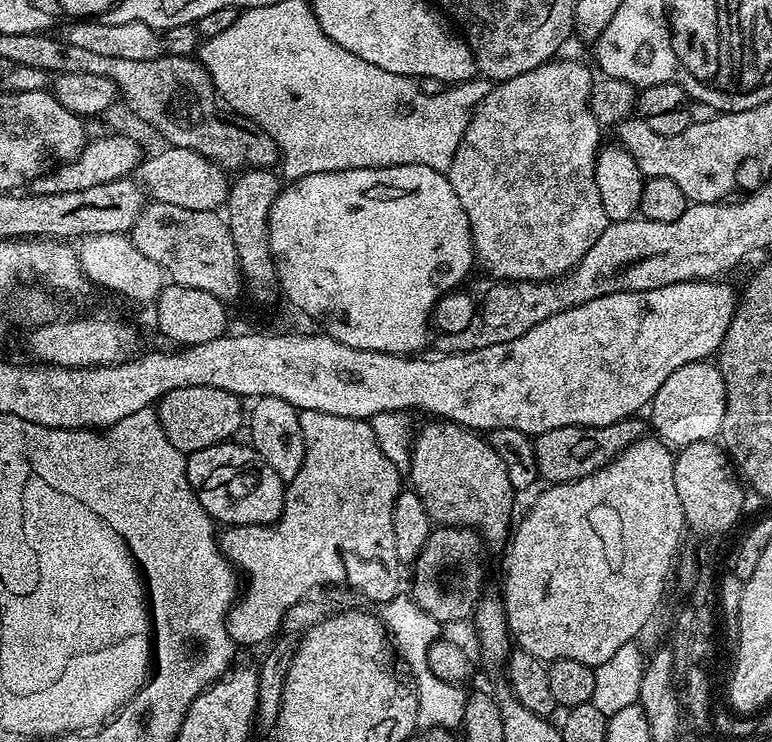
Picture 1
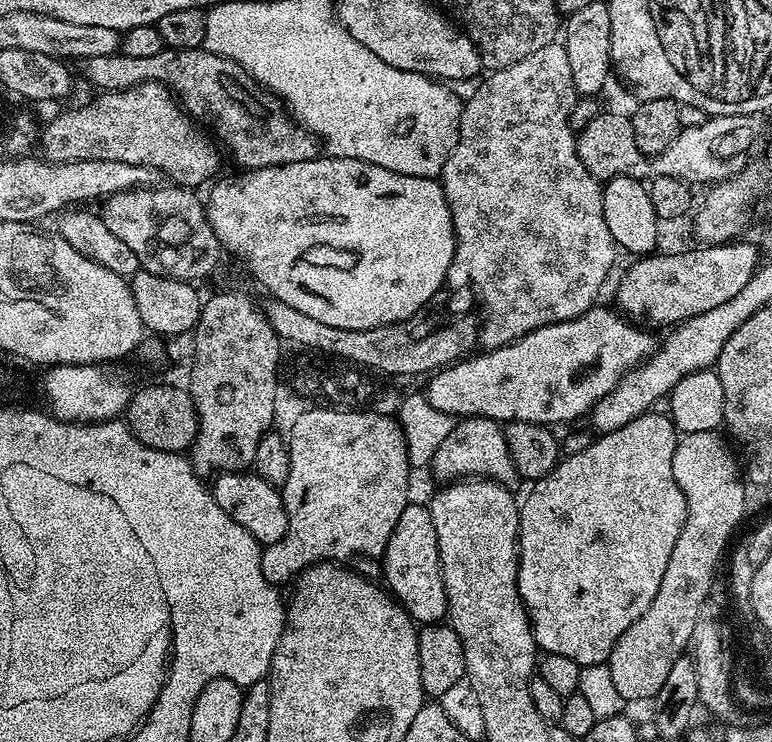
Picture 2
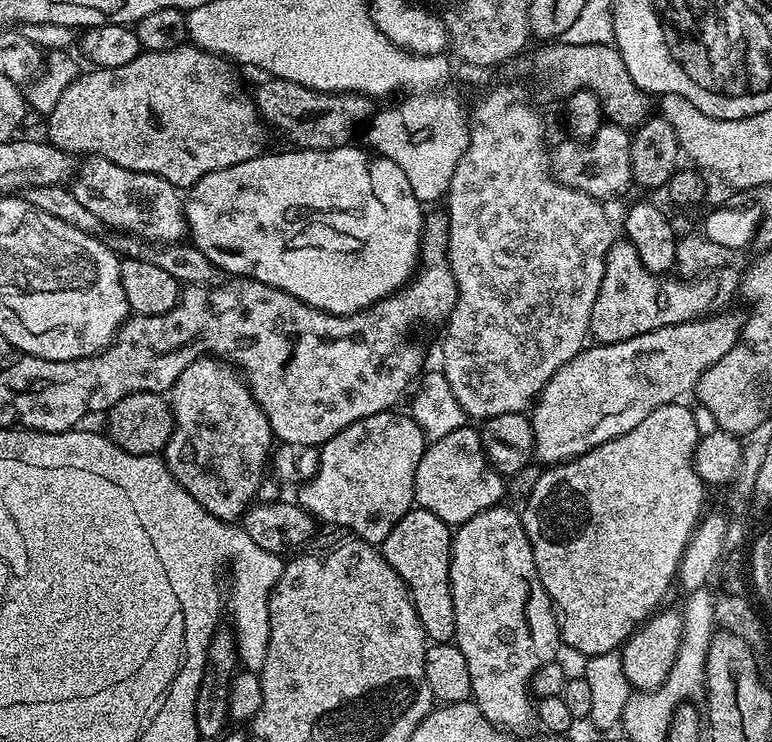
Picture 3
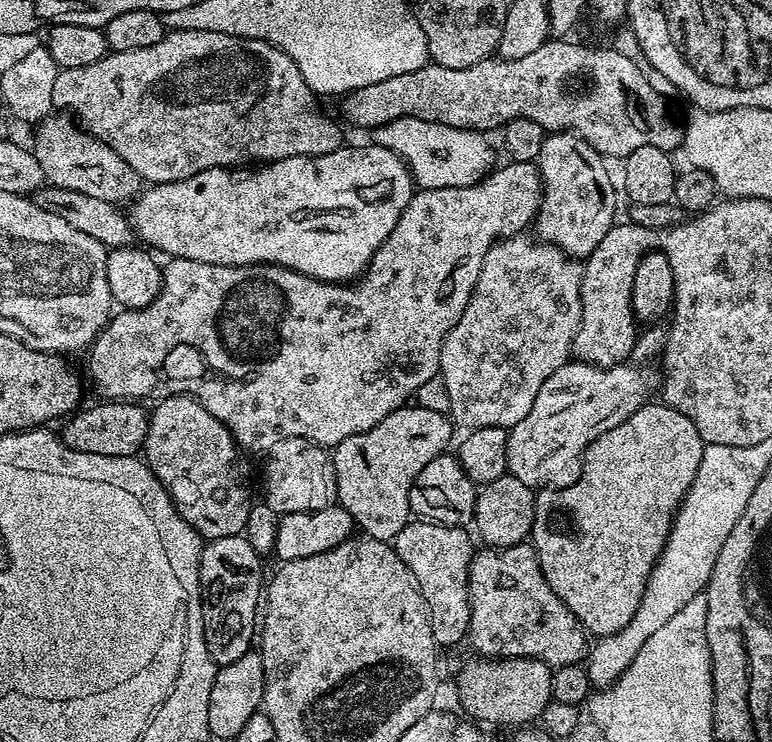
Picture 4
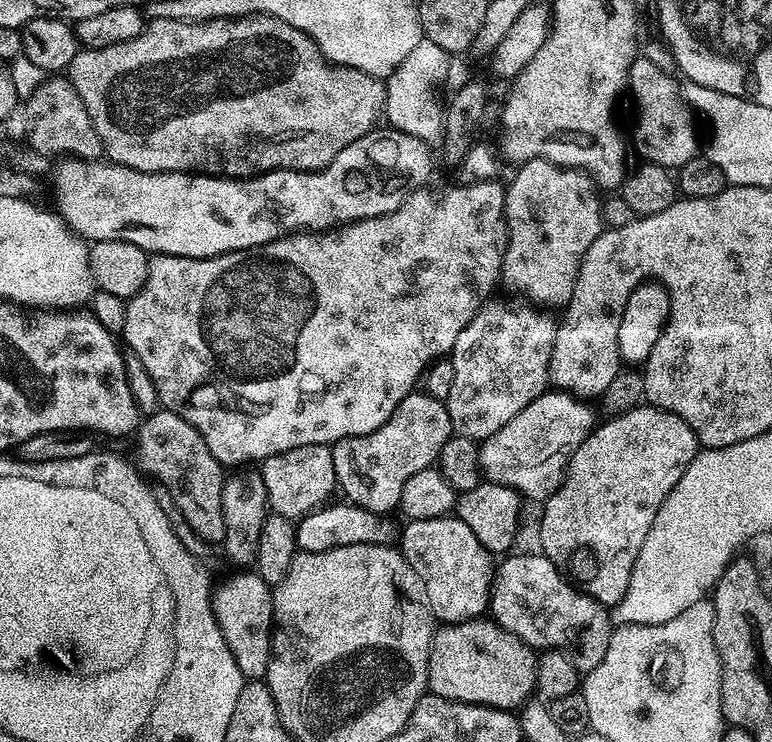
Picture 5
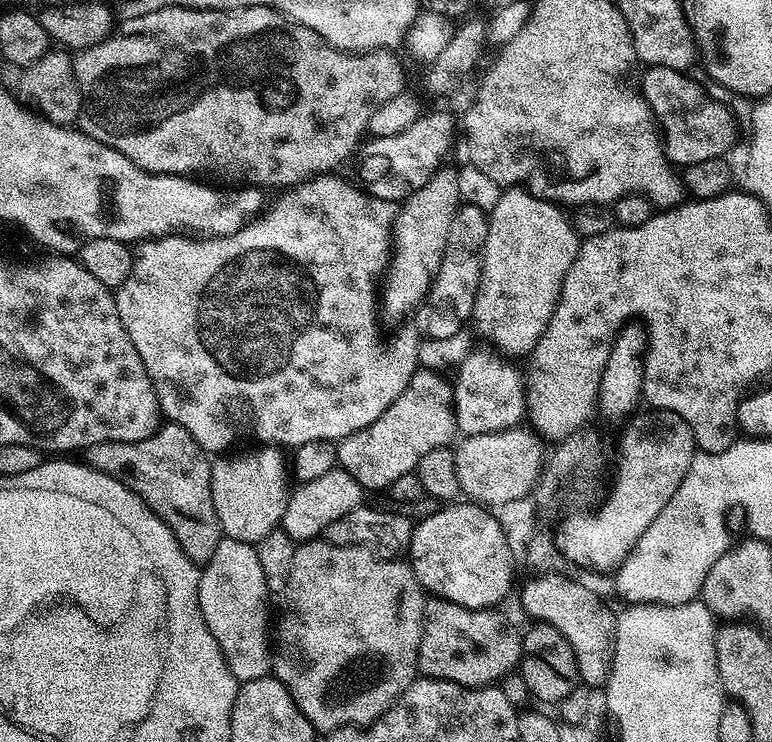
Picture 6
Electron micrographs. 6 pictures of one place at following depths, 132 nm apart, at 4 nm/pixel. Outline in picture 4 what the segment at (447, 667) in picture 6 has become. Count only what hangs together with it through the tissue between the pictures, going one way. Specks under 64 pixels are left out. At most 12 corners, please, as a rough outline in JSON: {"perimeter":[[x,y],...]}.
{"perimeter":[[534,656],[468,660],[456,676],[473,721],[528,726],[552,701]]}

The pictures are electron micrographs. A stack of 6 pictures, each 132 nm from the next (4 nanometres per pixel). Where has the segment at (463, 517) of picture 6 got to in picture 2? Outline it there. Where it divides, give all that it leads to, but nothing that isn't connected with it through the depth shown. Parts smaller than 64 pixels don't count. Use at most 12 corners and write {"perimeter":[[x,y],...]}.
{"perimeter":[[409,502],[386,542],[383,583],[417,625],[448,599],[438,534]]}

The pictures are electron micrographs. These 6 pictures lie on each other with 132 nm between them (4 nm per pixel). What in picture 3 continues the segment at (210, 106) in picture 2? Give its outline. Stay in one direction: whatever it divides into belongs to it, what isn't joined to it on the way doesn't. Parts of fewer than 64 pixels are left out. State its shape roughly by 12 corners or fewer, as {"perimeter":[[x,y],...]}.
{"perimeter":[[264,78],[254,91],[269,129],[296,148],[353,143],[373,119],[359,92],[314,92]]}

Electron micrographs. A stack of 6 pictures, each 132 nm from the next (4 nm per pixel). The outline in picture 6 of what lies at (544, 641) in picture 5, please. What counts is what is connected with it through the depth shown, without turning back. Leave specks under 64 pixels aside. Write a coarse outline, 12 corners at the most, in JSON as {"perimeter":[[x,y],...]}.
{"perimeter":[[559,571],[533,575],[520,604],[553,624],[607,681],[616,612]]}

